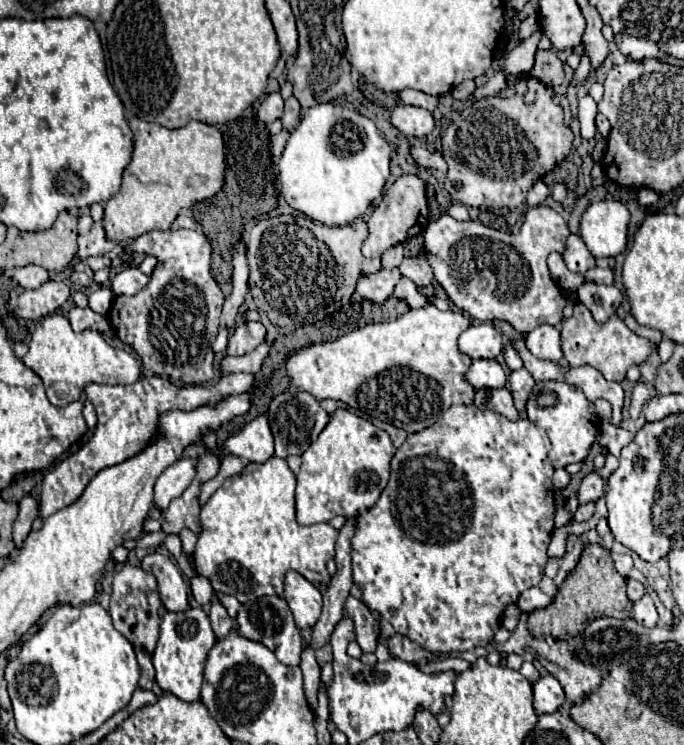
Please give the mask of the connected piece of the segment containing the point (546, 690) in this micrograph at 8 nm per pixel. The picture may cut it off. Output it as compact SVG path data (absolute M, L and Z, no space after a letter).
M552 675L540 677L534 685L534 709L536 713L554 713L564 703L564 691Z

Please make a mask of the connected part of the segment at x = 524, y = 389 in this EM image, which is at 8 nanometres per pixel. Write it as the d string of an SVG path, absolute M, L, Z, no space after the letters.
M518 369L518 371L512 371L508 383L510 383L510 393L514 397L514 405L520 413L520 417L524 419L526 417L524 405L526 405L526 399L528 399L528 395L530 395L536 381L532 379L532 375L526 369Z

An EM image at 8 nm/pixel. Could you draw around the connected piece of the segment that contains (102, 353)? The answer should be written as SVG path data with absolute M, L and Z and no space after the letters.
M48 315L38 321L32 333L30 351L24 355L22 361L44 381L46 395L56 407L64 407L70 401L76 401L88 383L130 385L140 377L138 361L130 353L120 349L118 355L118 351L108 345L98 331L74 333L68 319L62 315Z

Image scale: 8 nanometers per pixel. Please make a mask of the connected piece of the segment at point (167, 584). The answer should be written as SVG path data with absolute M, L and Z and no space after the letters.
M162 553L146 555L140 567L156 577L164 609L168 611L188 609L188 591L186 591L182 573L178 571L178 567L172 563L168 555L162 555Z

